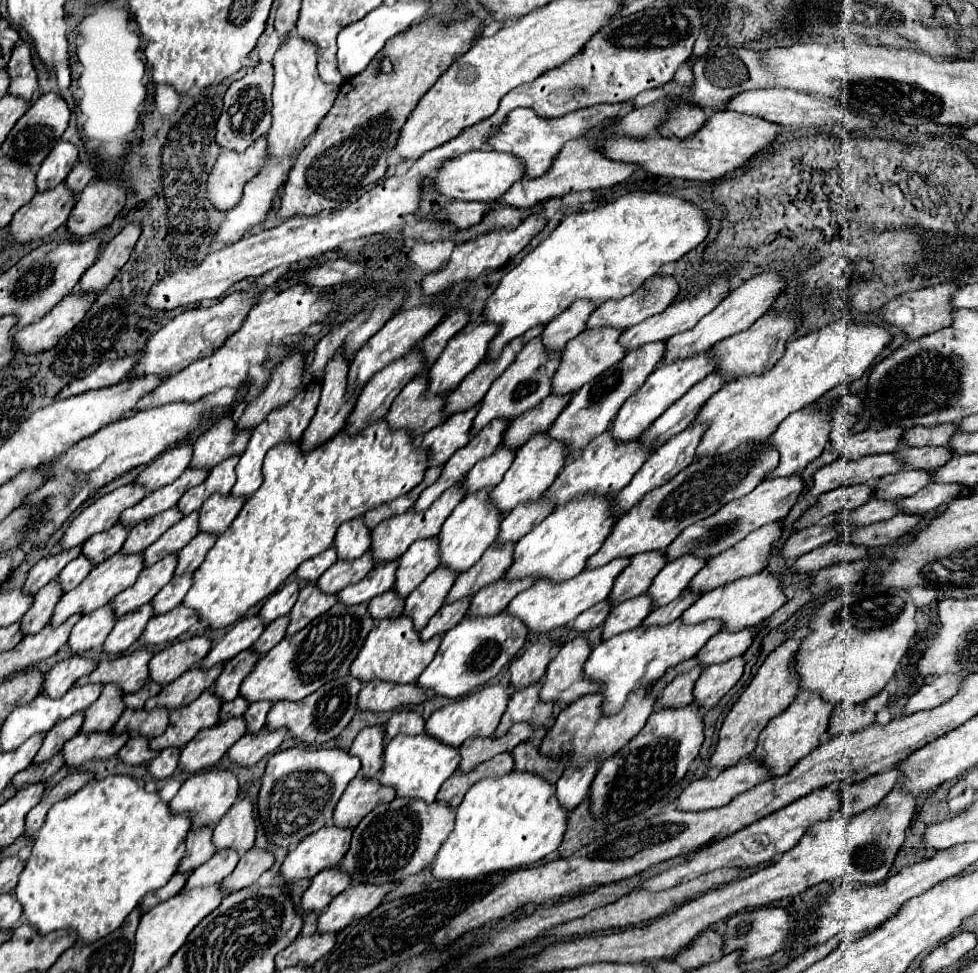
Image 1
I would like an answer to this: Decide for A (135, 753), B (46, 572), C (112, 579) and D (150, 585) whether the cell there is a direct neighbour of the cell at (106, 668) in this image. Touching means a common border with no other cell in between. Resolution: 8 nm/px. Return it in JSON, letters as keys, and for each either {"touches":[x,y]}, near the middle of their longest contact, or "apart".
{"A":"apart","B":"apart","C":"apart","D":"apart"}

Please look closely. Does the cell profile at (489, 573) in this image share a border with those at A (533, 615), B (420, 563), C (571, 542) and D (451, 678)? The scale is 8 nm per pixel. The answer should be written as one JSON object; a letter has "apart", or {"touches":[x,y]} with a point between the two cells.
{"A":"apart","B":"apart","C":{"touches":[512,561]},"D":"apart"}

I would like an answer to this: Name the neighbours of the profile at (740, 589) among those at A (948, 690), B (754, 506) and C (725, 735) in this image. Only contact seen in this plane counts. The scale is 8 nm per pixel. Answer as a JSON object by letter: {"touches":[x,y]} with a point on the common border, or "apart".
{"A":"apart","B":"apart","C":"apart"}

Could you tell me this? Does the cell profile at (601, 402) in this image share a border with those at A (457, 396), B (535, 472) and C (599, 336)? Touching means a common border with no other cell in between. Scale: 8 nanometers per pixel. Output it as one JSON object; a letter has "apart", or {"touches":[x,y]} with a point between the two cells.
{"A":"apart","B":{"touches":[557,439]},"C":{"touches":[601,372]}}

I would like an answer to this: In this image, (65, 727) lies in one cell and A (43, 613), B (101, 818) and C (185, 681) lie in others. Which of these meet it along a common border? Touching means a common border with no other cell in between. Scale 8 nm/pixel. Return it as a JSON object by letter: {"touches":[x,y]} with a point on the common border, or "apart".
{"A":"apart","B":"apart","C":"apart"}

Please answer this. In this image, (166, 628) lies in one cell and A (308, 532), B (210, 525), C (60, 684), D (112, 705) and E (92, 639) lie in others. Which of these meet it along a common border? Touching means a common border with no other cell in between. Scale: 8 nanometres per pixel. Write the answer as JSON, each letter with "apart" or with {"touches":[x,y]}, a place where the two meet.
{"A":{"touches":[193,610]},"B":"apart","C":"apart","D":"apart","E":"apart"}

